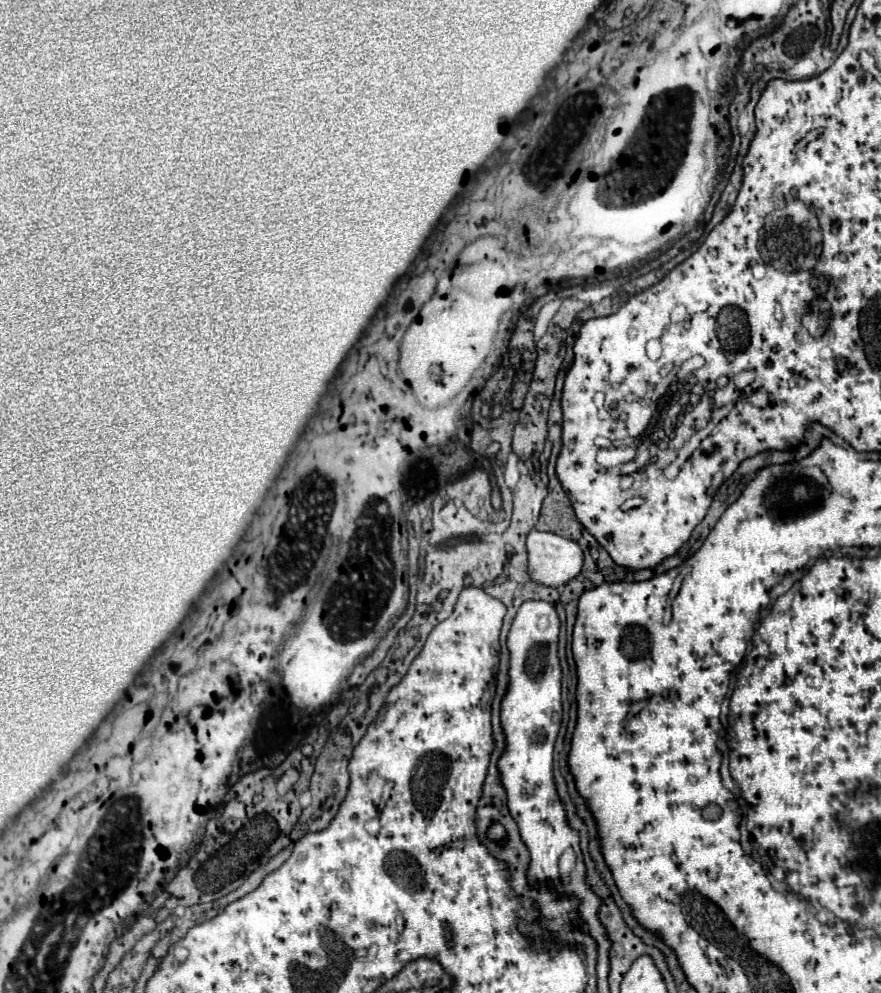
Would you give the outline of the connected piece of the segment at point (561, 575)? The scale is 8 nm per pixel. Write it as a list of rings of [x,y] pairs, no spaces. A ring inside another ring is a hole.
[[[532,529],[526,539],[528,573],[532,581],[558,587],[574,579],[582,569],[582,549],[576,541]]]

